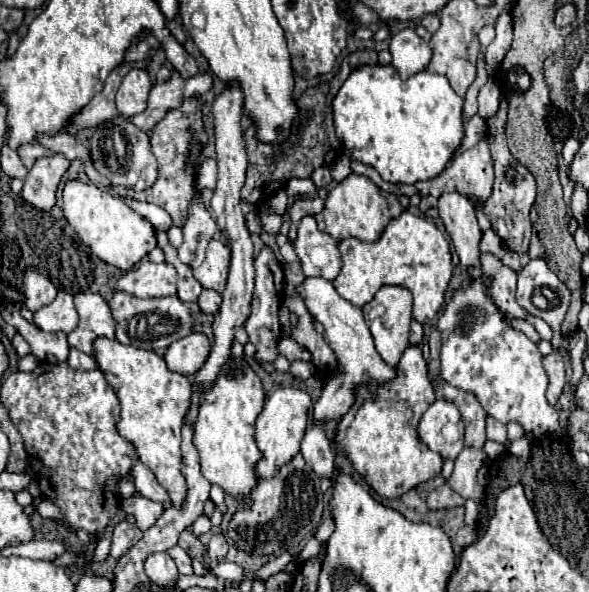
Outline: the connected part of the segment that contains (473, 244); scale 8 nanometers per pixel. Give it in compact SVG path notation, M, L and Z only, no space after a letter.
M443 192L437 198L437 210L461 258L461 264L467 268L471 278L477 278L477 274L481 274L479 264L481 228L477 224L477 216L471 202L459 192Z

